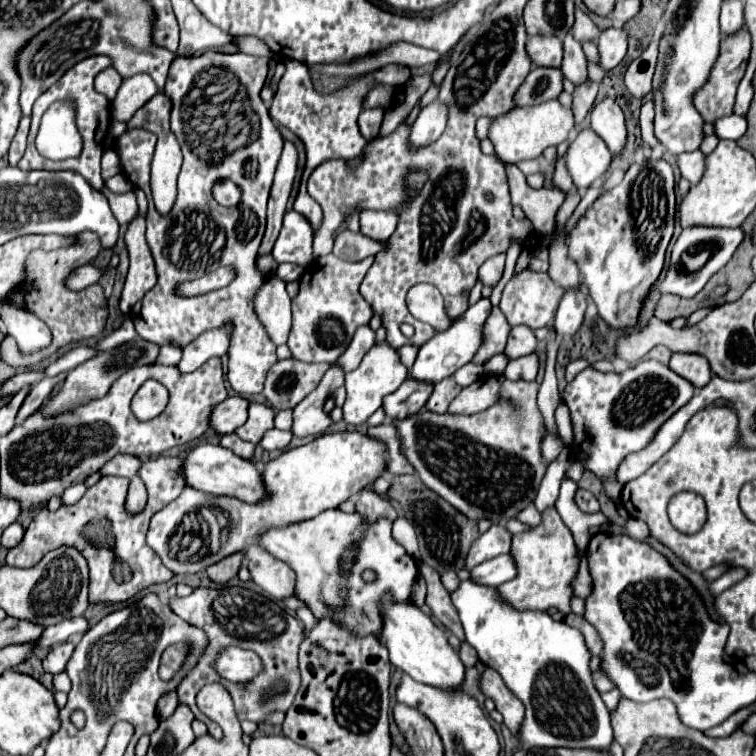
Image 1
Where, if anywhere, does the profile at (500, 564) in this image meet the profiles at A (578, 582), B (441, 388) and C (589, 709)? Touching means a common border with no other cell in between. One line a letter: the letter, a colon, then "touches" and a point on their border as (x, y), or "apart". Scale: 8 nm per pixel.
A: apart
B: apart
C: touches (481, 584)

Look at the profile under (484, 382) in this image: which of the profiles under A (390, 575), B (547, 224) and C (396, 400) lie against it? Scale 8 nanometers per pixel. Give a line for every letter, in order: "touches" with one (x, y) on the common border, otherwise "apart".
A: apart
B: apart
C: apart

